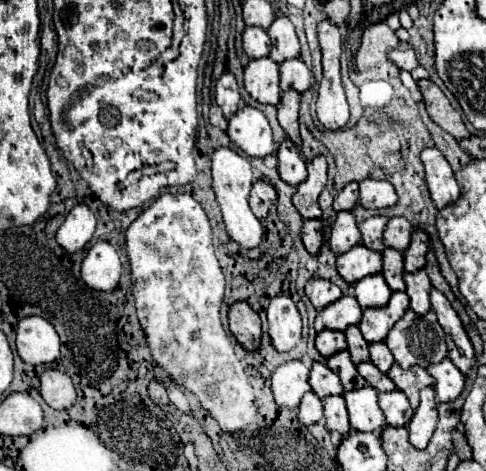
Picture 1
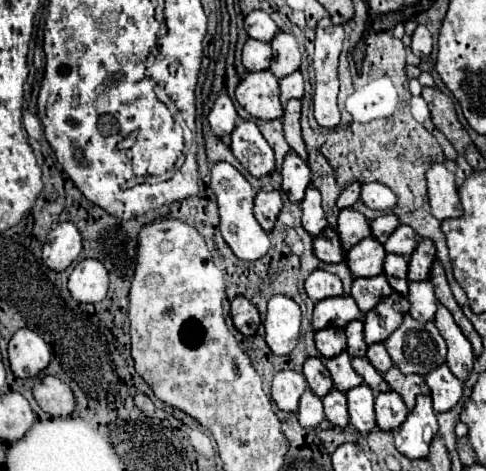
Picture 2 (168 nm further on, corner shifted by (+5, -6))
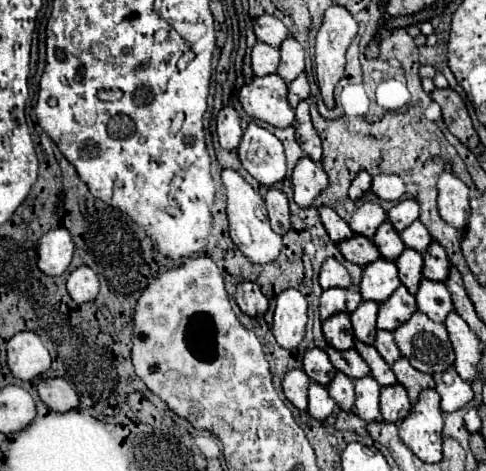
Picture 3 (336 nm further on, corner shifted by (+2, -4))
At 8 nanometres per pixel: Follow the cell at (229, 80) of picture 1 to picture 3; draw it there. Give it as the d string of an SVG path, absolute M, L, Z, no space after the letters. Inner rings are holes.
M224 106L218 112L216 128L218 128L220 146L226 150L236 150L242 138L242 128L240 128L240 116L232 106Z

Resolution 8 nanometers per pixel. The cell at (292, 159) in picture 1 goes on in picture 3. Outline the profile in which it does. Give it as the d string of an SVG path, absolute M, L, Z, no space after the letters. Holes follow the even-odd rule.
M302 156L292 172L292 188L294 200L300 208L308 208L314 204L314 198L328 186L328 176L322 170L322 164Z

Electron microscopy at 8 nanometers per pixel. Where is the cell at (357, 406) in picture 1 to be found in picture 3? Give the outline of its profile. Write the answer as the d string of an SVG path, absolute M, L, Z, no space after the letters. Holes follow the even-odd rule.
M364 376L360 380L354 380L356 386L356 414L364 422L372 422L380 416L380 386L372 376Z

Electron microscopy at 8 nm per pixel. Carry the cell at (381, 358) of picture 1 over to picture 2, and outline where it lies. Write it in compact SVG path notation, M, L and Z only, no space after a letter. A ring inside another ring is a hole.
M377 342L377 344L369 346L367 358L369 358L369 362L371 362L381 374L385 374L385 372L393 366L393 360L391 360L391 356L389 356L389 352L387 352L387 348L385 348L383 342Z

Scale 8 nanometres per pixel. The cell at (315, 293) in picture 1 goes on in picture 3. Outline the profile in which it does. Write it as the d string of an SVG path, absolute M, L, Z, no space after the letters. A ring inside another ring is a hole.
M328 258L320 268L320 280L318 282L320 282L322 290L348 288L350 276L348 276L348 270L336 258Z

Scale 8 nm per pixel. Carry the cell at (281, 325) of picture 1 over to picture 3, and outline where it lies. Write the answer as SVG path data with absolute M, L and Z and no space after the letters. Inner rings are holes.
M288 288L278 294L272 332L282 348L290 350L302 342L308 320L307 310L307 301L298 290Z

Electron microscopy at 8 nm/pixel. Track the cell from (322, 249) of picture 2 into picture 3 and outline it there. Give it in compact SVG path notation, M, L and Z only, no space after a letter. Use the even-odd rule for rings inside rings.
M354 234L348 240L338 242L338 250L342 252L342 256L348 262L354 262L354 264L358 264L362 268L380 258L380 252L372 244L372 240L370 238L364 238L364 236L358 236L358 234Z

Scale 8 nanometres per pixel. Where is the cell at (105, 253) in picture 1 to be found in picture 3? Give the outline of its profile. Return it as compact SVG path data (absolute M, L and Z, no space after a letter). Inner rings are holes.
M78 266L70 276L68 276L68 294L72 296L74 302L82 304L82 302L92 302L96 300L98 292L100 292L100 282L96 272L92 272L92 268L88 266Z

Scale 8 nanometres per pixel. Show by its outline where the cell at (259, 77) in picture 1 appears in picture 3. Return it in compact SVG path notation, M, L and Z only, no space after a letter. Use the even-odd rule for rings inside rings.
M268 74L244 84L238 100L248 116L286 128L294 124L294 108L288 104L286 94L286 82L278 74Z

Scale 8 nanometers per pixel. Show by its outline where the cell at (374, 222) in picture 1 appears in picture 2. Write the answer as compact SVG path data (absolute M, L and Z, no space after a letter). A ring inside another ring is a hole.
M385 214L385 216L379 216L371 222L371 232L373 236L379 240L379 242L387 242L387 238L393 234L393 230L399 226L399 218L395 214Z

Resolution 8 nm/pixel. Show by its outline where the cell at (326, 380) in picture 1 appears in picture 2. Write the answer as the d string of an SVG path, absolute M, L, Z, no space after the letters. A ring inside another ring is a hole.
M307 358L303 364L303 374L309 382L309 388L317 394L317 396L325 396L329 394L329 390L333 390L333 380L329 376L329 370L325 368L325 364L319 358Z

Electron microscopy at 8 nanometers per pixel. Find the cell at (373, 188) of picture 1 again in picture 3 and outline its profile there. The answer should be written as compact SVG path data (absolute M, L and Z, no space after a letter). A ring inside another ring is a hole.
M380 174L372 178L372 188L370 188L378 198L382 200L392 200L398 202L406 194L406 186L400 176L396 174Z

